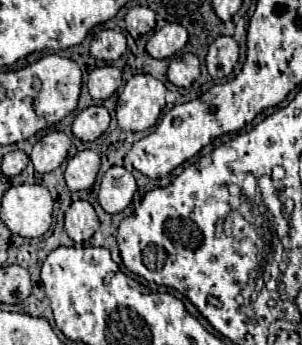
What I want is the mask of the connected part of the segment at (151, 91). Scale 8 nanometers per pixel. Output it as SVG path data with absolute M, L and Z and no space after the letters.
M135 75L127 81L117 99L117 121L125 131L153 127L165 107L165 85L151 75Z

